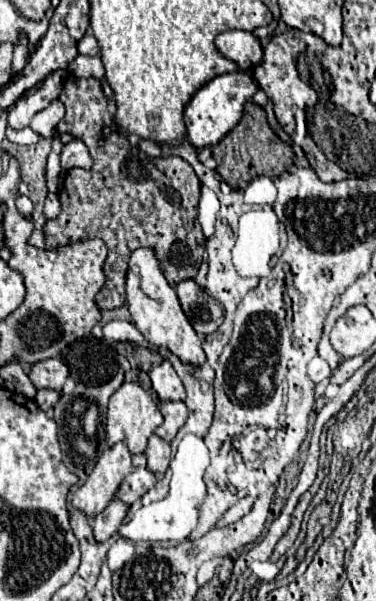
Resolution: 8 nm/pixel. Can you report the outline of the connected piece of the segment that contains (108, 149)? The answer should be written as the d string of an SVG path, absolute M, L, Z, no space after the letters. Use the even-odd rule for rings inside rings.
M68 74L60 102L66 106L66 116L58 124L58 132L82 140L90 150L94 166L90 170L72 168L66 172L64 188L58 194L60 214L44 224L46 248L86 238L104 240L110 250L104 264L106 284L96 296L102 310L114 310L126 302L124 278L128 258L140 246L148 246L156 252L170 286L194 278L204 254L204 234L198 222L200 180L192 166L178 156L152 158L140 152L138 146L132 146L116 128L114 114L96 78ZM104 128L110 130L108 136L102 132Z

